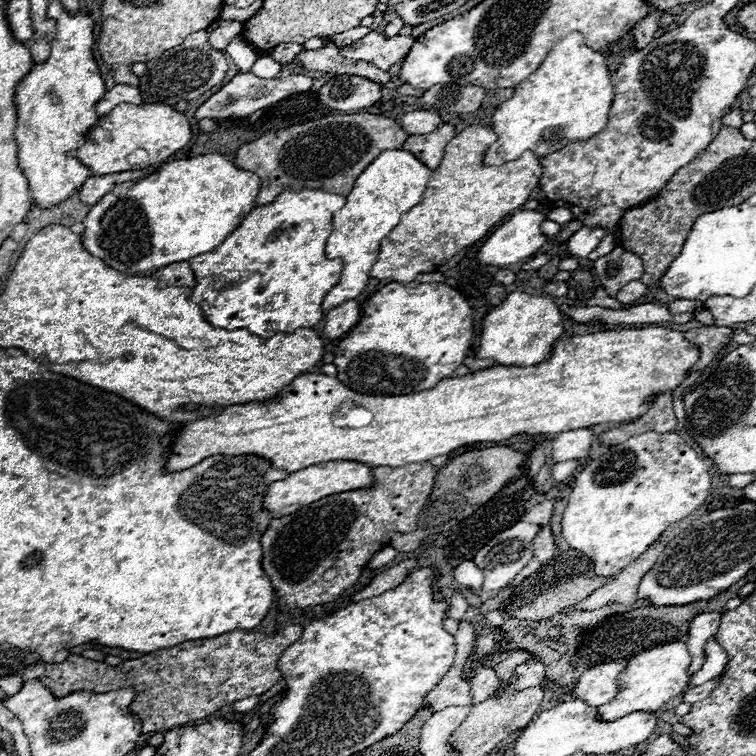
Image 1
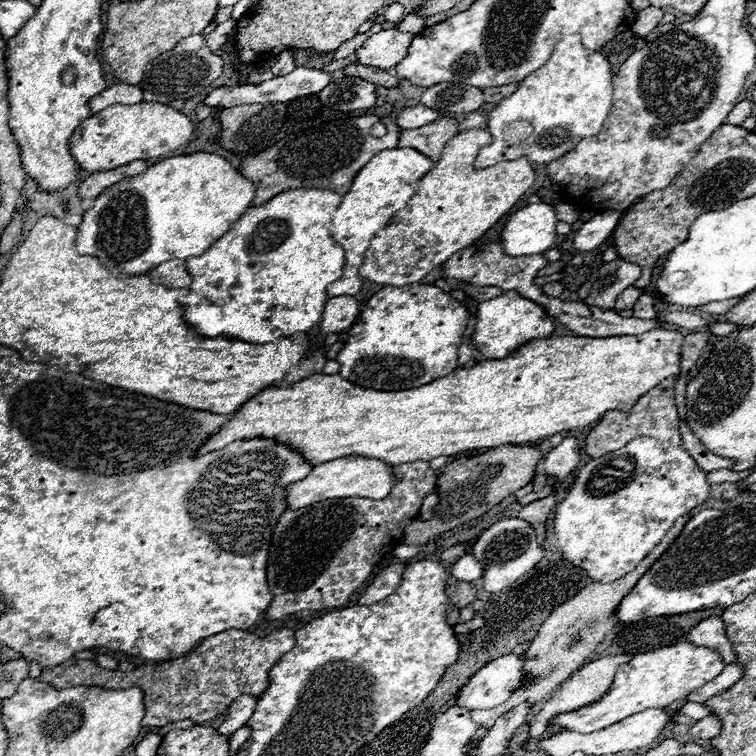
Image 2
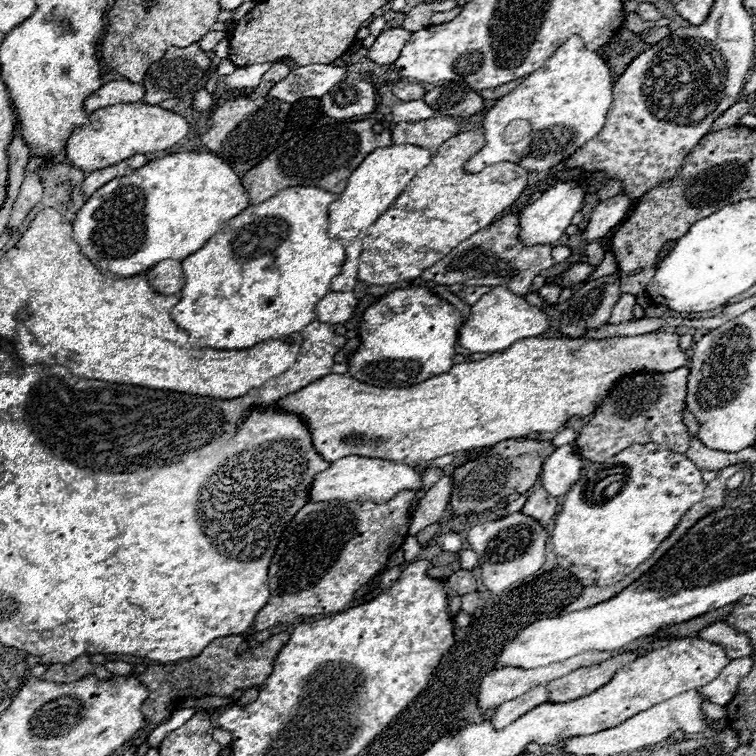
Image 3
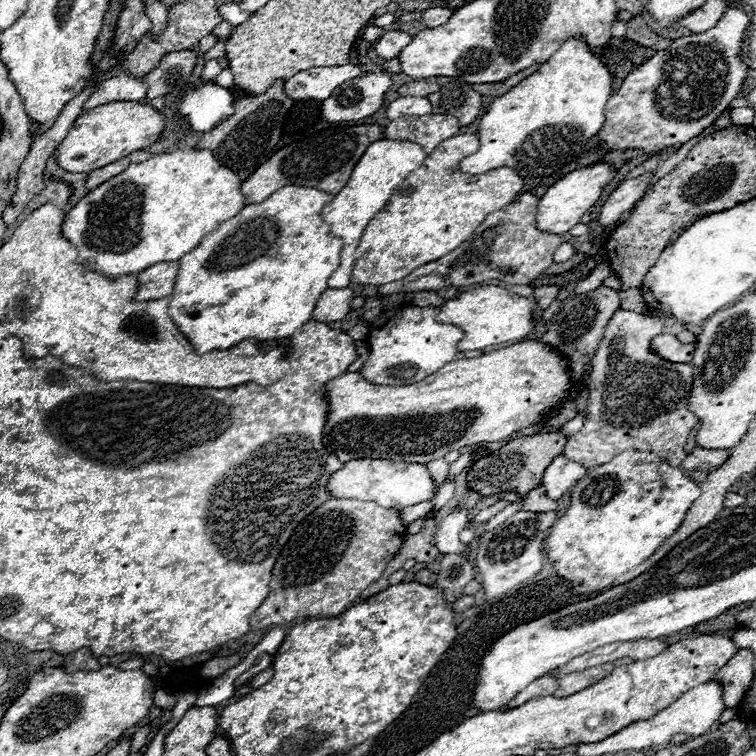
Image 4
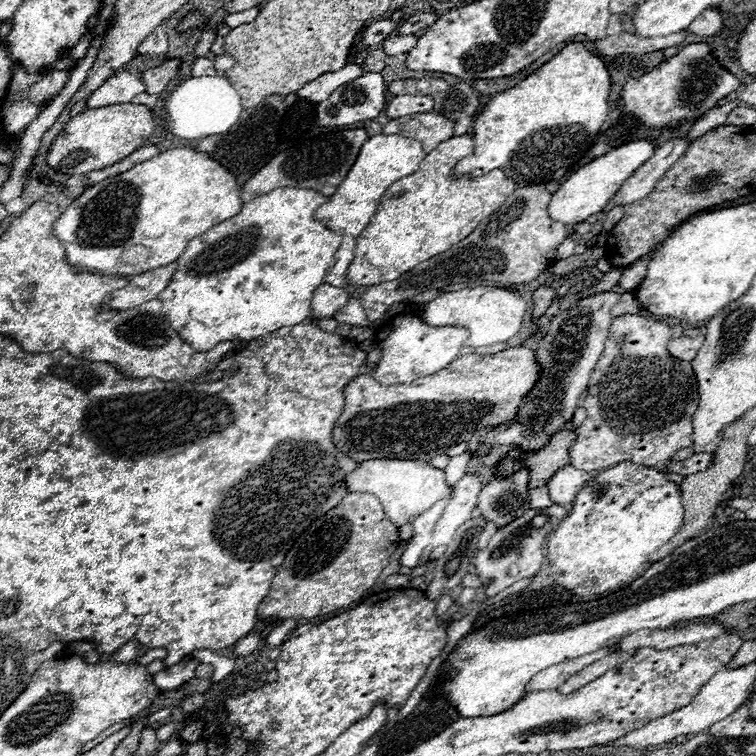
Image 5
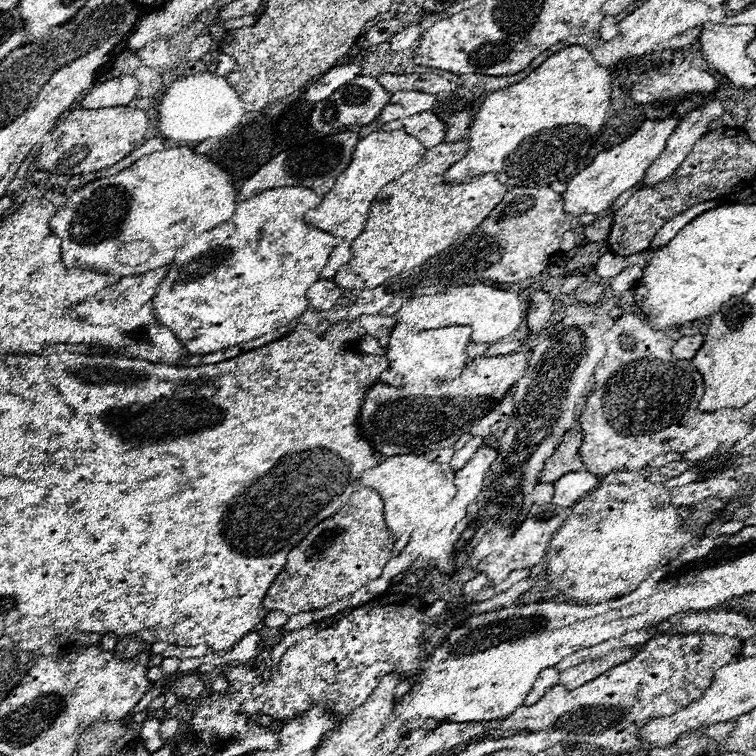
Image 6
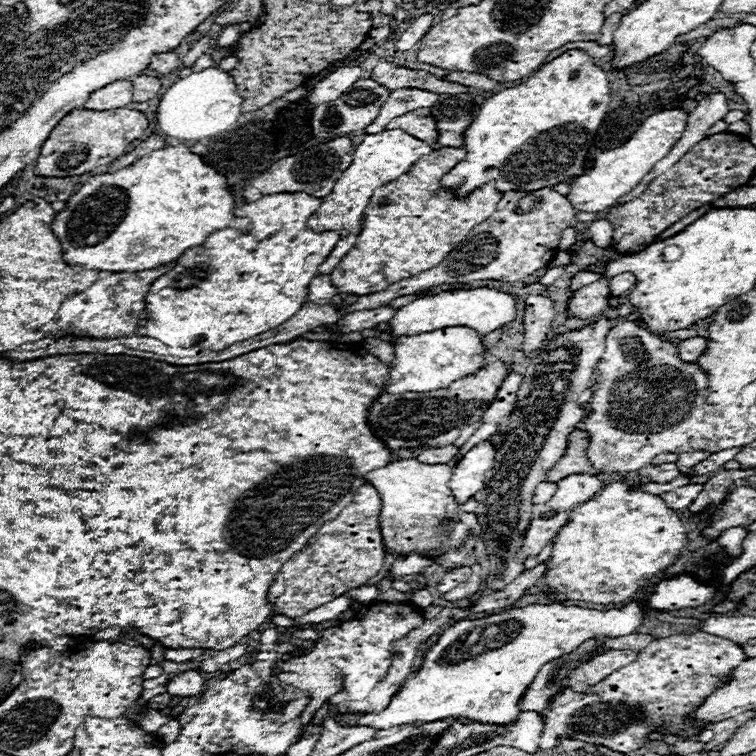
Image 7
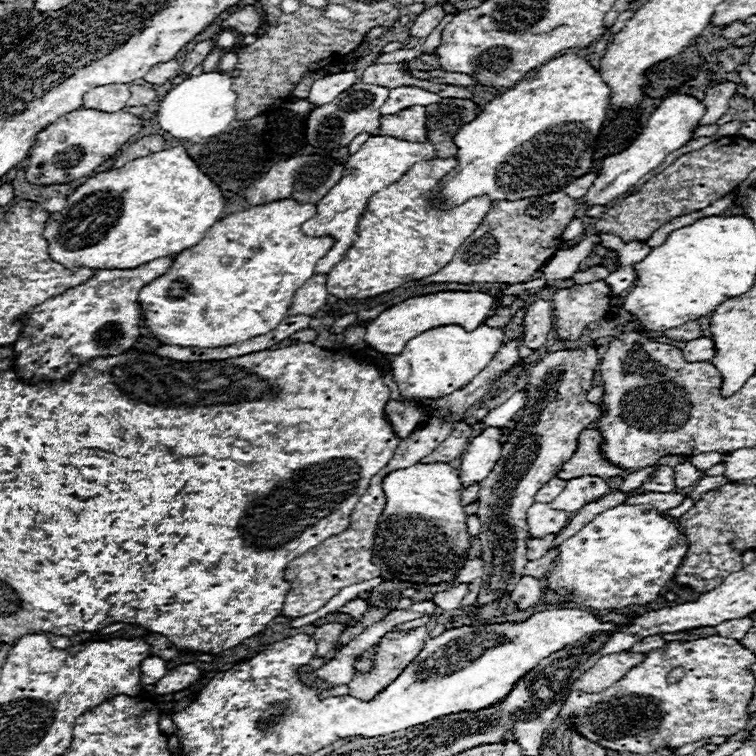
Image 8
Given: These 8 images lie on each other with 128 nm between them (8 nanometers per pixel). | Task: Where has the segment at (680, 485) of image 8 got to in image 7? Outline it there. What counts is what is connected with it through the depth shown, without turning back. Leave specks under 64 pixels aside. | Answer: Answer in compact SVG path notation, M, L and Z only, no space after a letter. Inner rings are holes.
M692 452L692 454L680 454L678 456L678 460L676 460L676 466L678 466L678 470L680 470L680 474L686 474L686 472L690 472L700 460L704 460L708 454L704 454L704 452Z

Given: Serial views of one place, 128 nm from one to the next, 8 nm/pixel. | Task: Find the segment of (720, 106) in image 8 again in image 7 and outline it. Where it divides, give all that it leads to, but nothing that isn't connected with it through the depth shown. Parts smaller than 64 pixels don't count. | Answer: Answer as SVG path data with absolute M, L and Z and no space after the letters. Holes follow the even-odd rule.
M714 92L714 94L706 95L704 100L698 102L698 106L692 110L692 114L688 114L688 130L684 132L684 138L680 138L680 142L676 142L676 146L672 146L672 150L668 152L668 158L662 158L656 166L654 166L654 174L664 174L664 170L672 168L682 154L686 154L694 144L698 144L702 138L706 138L706 130L722 120L728 114L728 98L722 92Z

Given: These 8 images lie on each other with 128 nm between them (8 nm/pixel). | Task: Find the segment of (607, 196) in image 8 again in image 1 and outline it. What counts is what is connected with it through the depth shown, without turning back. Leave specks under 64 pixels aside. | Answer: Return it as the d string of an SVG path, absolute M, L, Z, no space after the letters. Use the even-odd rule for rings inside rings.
M520 210L510 216L508 222L504 222L500 228L496 228L490 238L484 242L484 246L478 252L478 262L482 266L512 266L526 262L530 256L534 256L544 244L546 234L540 230L540 224L546 220L546 216L538 210Z

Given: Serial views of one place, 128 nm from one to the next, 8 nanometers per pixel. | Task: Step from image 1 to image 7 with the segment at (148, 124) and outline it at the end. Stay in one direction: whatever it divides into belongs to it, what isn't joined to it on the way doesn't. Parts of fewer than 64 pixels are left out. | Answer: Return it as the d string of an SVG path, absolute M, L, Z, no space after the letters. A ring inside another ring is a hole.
M76 108L68 112L58 126L50 132L48 140L40 148L40 156L36 160L34 172L38 176L80 176L96 166L110 164L114 158L122 156L126 152L126 146L132 140L138 140L148 128L148 118L144 112L128 110L128 108L116 108L116 110L86 110Z

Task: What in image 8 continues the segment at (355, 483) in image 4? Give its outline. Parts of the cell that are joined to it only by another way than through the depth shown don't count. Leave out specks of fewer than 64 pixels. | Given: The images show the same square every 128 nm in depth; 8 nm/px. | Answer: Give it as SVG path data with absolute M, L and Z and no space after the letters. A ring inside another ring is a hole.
M416 464L410 468L394 470L382 482L386 492L386 508L380 516L376 538L374 538L374 556L372 562L380 568L382 580L400 580L408 584L440 584L454 582L456 572L466 564L466 552L470 548L472 536L466 530L466 512L460 500L462 484L458 470L450 464Z

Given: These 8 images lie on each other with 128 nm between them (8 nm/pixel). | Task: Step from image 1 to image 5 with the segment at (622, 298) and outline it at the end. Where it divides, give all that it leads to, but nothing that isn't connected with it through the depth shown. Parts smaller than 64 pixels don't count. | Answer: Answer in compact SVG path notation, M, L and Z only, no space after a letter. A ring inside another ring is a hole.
M626 314L614 318L606 338L604 354L590 378L588 398L584 400L588 416L576 428L576 442L570 446L572 466L580 466L580 470L588 472L602 472L630 460L642 466L664 468L674 452L694 444L692 416L700 398L698 384L690 362L676 360L666 350L670 338L672 334L666 322L648 320L640 314Z

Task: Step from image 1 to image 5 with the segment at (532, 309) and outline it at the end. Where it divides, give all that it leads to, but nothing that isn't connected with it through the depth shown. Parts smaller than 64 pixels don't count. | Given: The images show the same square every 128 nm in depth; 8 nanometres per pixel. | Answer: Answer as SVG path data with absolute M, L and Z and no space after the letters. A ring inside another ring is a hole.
M476 286L476 288L464 288L456 292L444 292L438 298L421 304L414 312L420 316L428 326L462 326L470 330L470 338L466 340L466 346L478 348L478 346L490 346L498 342L508 342L512 336L518 334L524 314L526 314L526 302L524 298L492 286Z

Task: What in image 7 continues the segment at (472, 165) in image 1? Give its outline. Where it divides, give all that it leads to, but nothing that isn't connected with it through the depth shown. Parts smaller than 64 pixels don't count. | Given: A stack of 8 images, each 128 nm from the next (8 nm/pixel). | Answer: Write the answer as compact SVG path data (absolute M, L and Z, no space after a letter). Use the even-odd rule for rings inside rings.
M464 148L434 150L420 158L408 174L402 174L396 182L388 182L388 186L376 190L368 210L364 210L356 248L352 248L330 274L332 284L340 292L364 296L430 270L442 262L476 224L492 216L502 198L502 192L496 190L494 182L484 184L462 200L456 200L452 192L436 192L440 188L440 178L458 164L460 154L464 154Z

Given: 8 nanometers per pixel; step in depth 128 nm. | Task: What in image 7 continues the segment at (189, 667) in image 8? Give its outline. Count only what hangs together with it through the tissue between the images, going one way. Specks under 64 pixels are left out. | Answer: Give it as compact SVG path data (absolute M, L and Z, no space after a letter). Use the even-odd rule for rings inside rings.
M186 670L182 674L176 674L168 680L166 692L170 696L196 696L204 690L204 678L196 670Z

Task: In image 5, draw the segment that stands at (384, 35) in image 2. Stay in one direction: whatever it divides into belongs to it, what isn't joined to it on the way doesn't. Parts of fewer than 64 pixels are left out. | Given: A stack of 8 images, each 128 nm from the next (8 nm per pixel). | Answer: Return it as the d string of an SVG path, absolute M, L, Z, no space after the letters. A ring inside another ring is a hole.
M408 34L408 36L390 36L384 40L384 52L390 54L390 56L398 56L398 54L404 54L408 52L410 48L416 46L416 36L414 34Z

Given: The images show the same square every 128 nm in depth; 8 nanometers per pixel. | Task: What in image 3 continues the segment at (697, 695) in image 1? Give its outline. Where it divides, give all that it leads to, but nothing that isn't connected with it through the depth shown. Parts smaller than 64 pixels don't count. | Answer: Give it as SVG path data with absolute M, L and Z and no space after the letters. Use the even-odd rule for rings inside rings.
M738 658L732 660L712 682L700 688L700 694L708 698L712 704L726 706L738 692L738 682L752 670L752 658Z

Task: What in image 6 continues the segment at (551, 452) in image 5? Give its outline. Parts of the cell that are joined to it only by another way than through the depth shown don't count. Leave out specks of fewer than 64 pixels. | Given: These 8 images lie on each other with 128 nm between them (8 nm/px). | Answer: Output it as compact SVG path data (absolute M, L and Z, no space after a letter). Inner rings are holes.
M570 428L564 432L564 438L560 440L560 446L556 452L550 454L548 462L544 464L544 470L540 472L540 482L556 482L560 476L572 472L572 470L584 470L584 464L578 456L578 448L582 442L580 430Z

